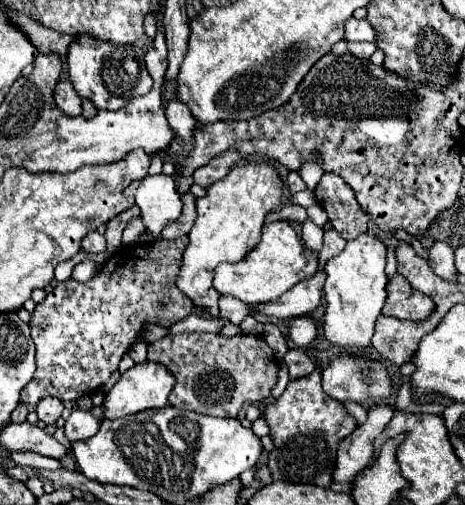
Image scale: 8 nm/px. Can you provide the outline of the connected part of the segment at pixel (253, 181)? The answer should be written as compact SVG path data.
M241 161L221 181L213 183L205 197L197 199L197 221L189 231L189 245L183 251L181 271L177 275L177 289L183 291L197 309L207 311L211 317L219 315L219 293L213 287L213 269L219 263L237 263L261 239L263 219L281 203L285 183L277 171L265 163Z

